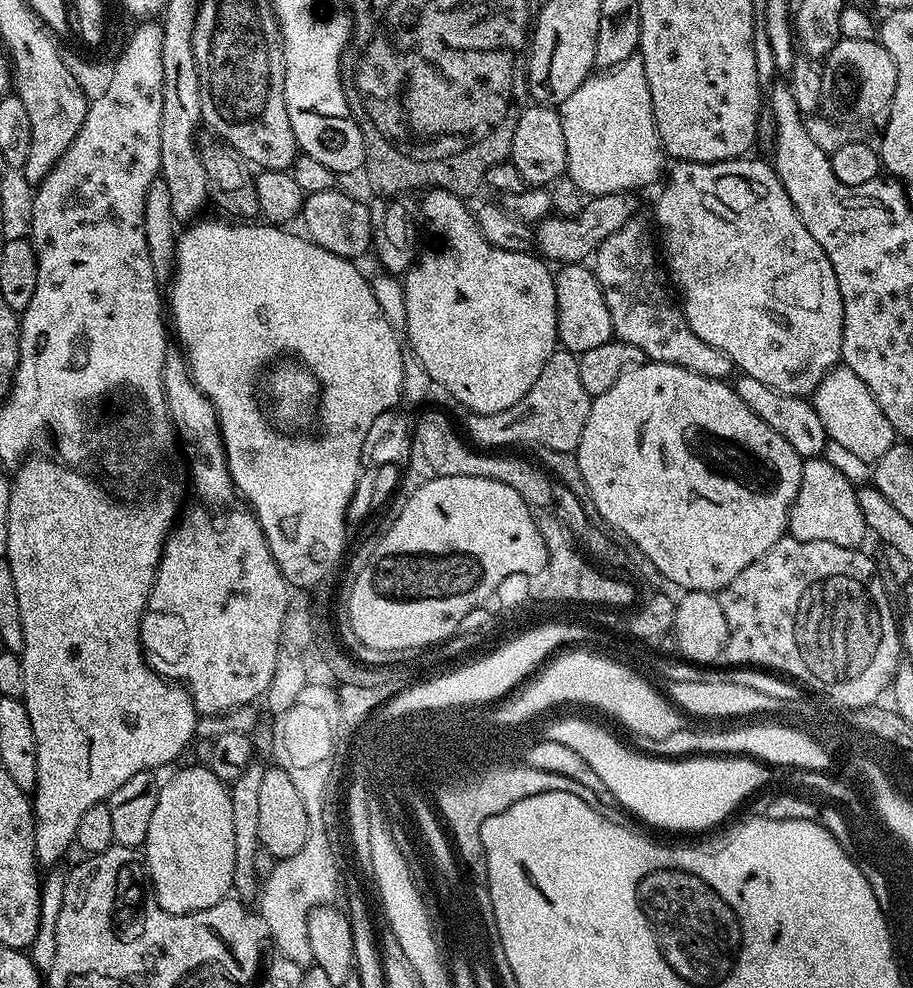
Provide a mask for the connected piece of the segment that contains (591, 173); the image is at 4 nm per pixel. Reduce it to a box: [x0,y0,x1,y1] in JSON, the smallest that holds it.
[559,54,666,198]

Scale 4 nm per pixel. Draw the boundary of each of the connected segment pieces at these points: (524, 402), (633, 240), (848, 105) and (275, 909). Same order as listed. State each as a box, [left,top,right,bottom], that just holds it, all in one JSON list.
[[464,350,592,453],[594,218,734,380],[822,38,896,126],[258,805,338,966]]

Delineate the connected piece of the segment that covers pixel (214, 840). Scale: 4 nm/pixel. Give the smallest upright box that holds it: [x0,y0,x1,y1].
[142,766,234,916]

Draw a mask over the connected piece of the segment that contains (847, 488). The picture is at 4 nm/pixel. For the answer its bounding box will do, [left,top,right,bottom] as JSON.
[787,458,866,548]

